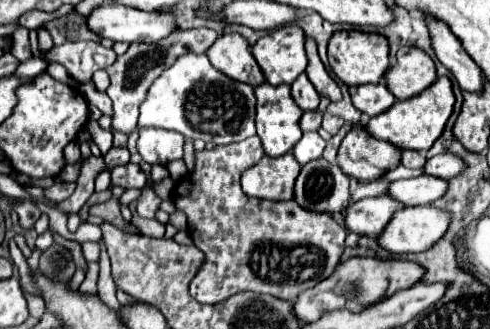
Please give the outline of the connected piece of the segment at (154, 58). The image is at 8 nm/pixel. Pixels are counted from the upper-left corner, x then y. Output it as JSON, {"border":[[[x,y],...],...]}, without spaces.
{"border":[[[202,27],[202,29],[178,29],[158,43],[132,43],[130,49],[124,55],[120,55],[114,61],[114,65],[110,65],[106,69],[110,75],[110,87],[106,89],[106,93],[112,99],[112,109],[114,109],[112,129],[130,135],[138,125],[138,107],[144,101],[146,91],[152,85],[152,81],[162,71],[166,71],[180,55],[204,53],[216,41],[216,37],[218,35],[214,29]]]}

